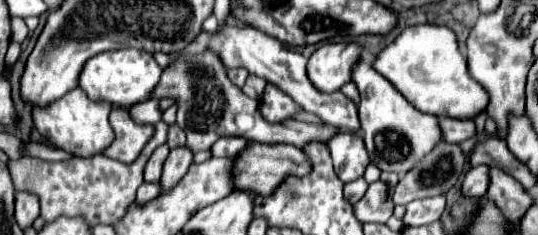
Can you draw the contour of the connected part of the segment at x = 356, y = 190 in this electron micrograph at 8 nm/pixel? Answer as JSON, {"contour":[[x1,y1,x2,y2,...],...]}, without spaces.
{"contour":[[360,177,360,179,356,179,356,181,350,181,350,183,346,183,344,185,344,197,354,205,354,203,358,203,362,197,364,197,364,191,366,191,366,181]]}

